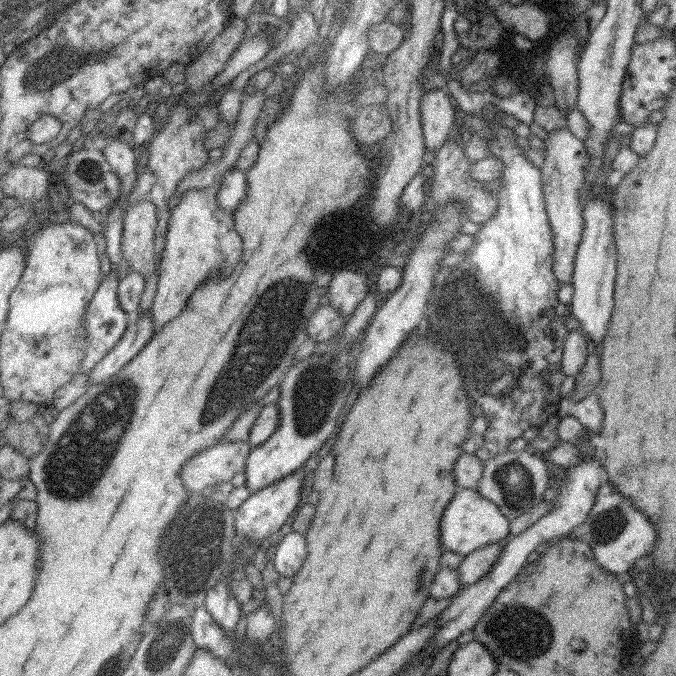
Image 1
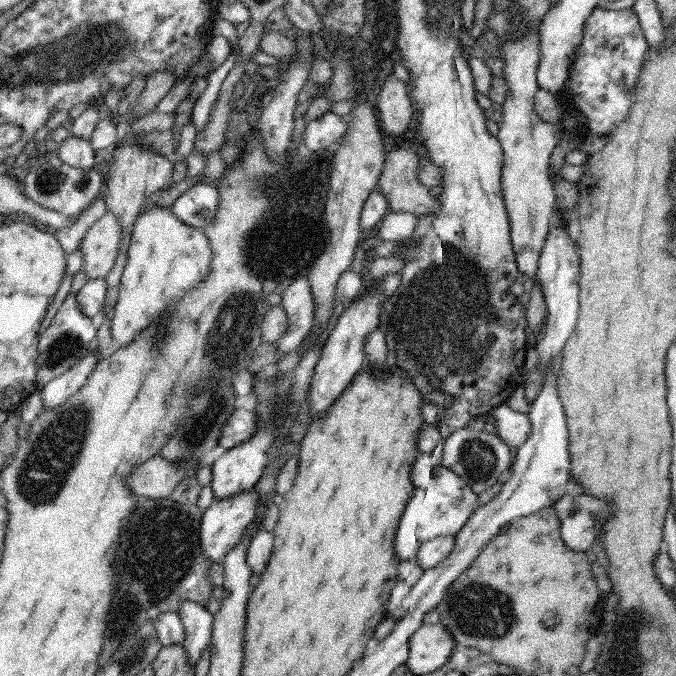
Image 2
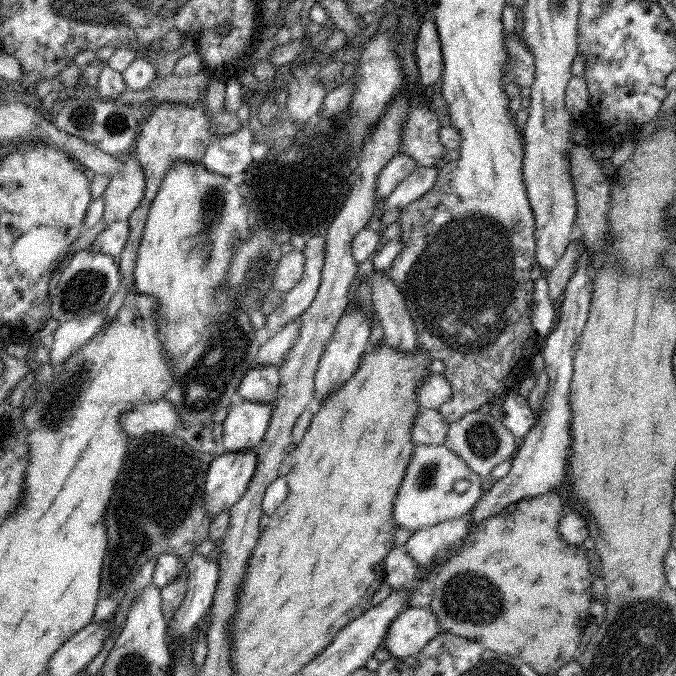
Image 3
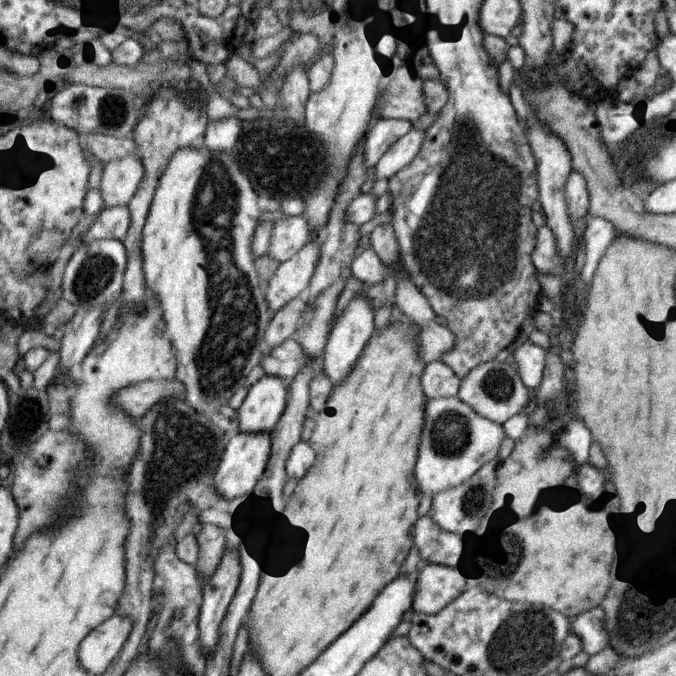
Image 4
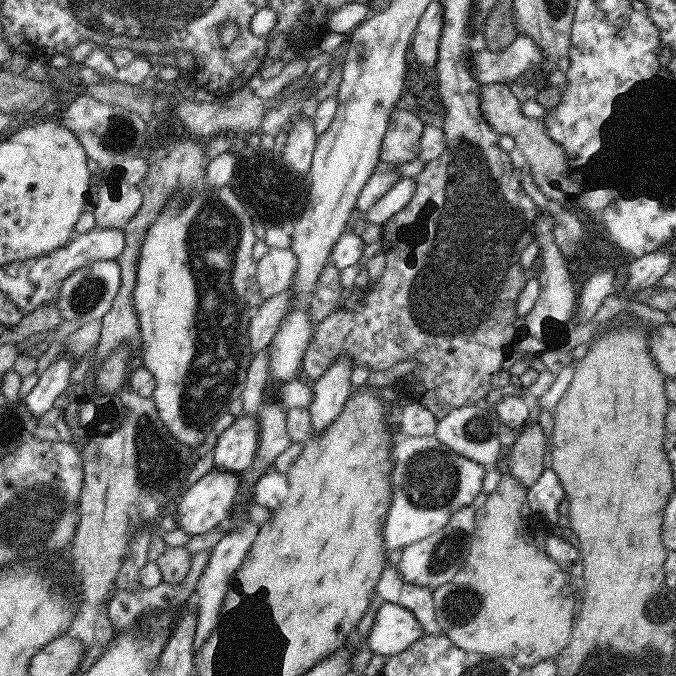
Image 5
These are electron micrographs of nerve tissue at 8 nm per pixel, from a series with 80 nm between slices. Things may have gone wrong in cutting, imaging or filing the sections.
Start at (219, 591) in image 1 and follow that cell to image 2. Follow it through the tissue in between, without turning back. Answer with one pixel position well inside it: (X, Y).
(197, 620)

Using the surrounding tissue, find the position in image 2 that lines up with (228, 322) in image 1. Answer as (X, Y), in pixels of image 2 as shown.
(192, 327)

